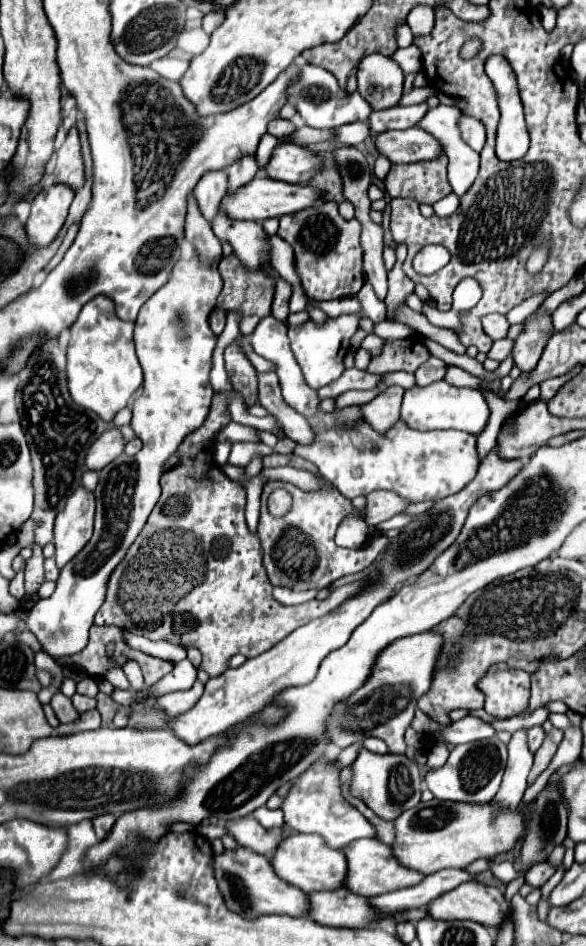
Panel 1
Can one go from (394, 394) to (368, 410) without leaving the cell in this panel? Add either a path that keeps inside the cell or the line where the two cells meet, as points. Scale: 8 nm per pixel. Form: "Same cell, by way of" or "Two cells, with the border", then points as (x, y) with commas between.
Same cell, by way of (383, 403)

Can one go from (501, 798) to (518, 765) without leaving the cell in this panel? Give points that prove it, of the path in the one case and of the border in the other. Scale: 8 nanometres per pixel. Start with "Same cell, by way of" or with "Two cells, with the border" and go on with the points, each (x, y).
Same cell, by way of (513, 782)

